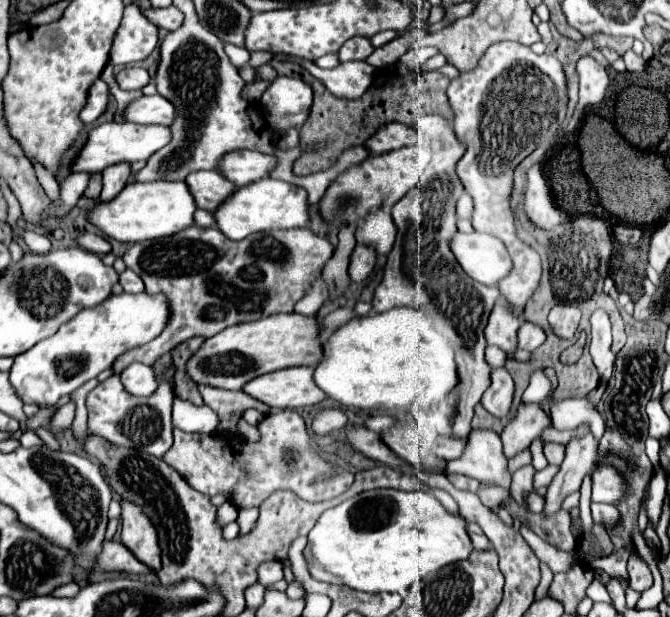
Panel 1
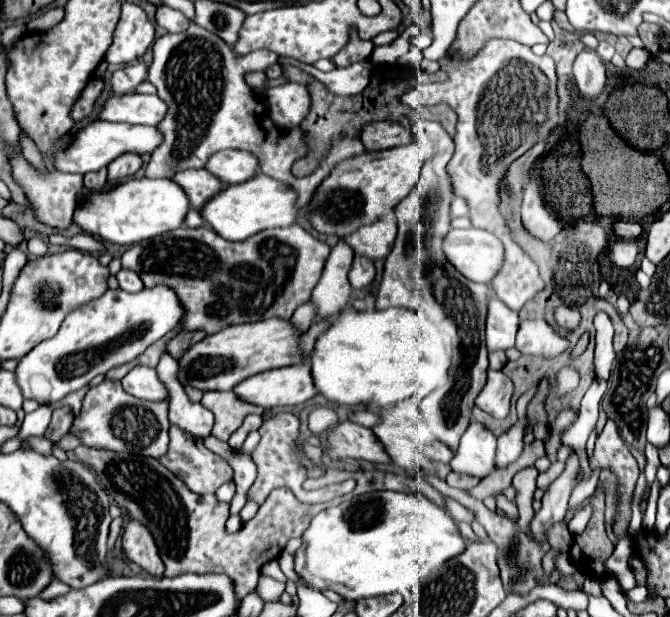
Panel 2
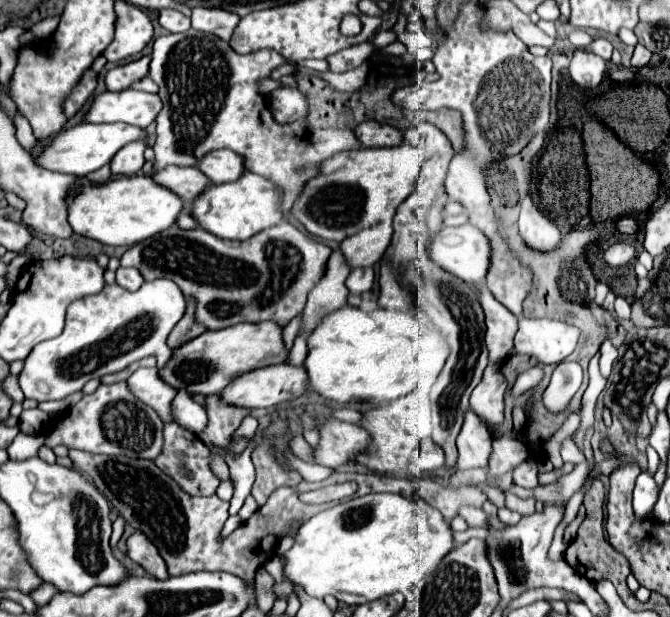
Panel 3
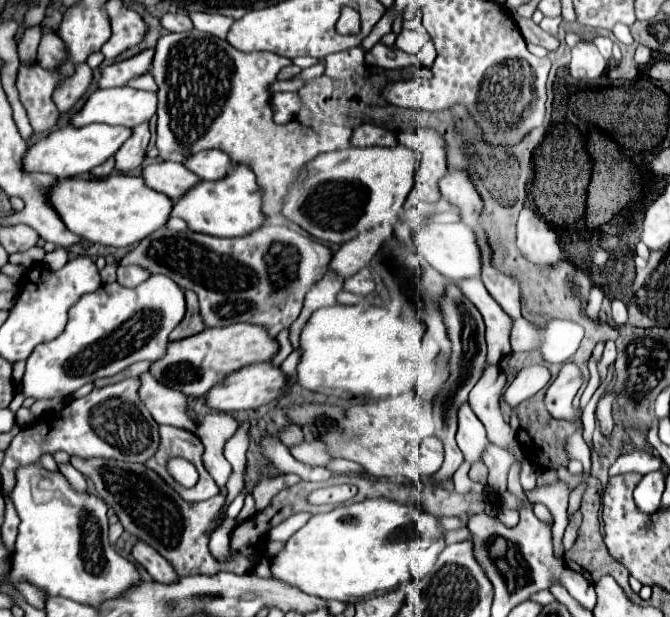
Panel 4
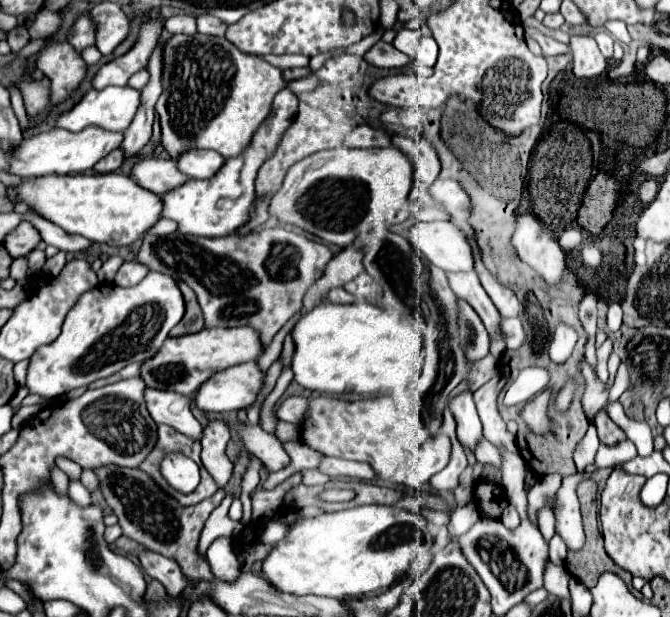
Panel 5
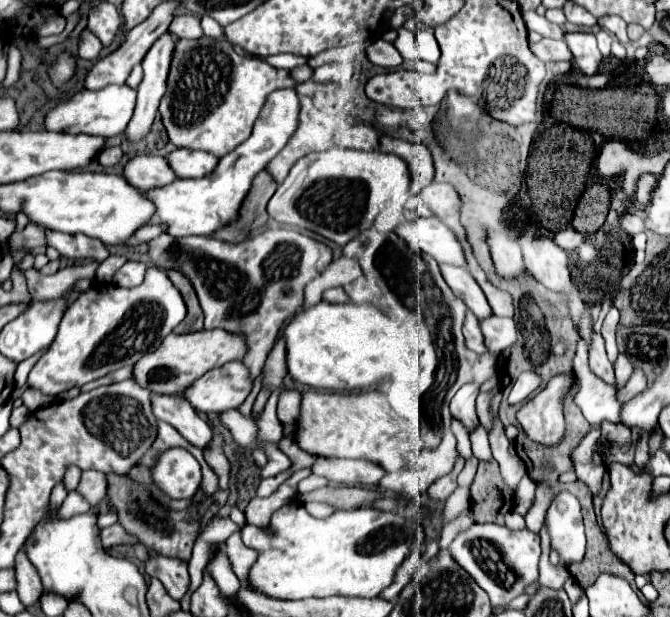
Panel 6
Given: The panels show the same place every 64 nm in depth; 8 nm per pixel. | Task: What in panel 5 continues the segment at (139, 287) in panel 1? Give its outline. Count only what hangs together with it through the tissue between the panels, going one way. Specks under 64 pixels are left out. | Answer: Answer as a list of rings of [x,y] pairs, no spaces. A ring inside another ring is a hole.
[[[124,262],[116,274],[116,284],[118,286],[134,286],[138,282],[142,282],[146,278],[150,270],[146,266],[142,266],[140,262]]]

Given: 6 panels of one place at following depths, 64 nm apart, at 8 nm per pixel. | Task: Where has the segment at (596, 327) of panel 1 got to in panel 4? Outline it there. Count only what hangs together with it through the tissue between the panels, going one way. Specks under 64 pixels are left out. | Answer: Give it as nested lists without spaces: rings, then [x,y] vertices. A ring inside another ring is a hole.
[[[606,342],[606,346],[604,346],[604,354],[602,354],[600,362],[598,362],[598,368],[600,368],[600,378],[602,378],[602,380],[606,380],[608,366],[610,366],[614,360],[616,360],[616,346],[614,346],[614,342]]]

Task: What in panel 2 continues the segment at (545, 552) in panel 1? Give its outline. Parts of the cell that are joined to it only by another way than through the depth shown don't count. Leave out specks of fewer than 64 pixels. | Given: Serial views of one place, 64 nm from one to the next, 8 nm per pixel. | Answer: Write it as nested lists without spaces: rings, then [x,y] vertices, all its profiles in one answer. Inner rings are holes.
[[[534,466],[520,470],[514,478],[512,478],[512,486],[516,490],[516,506],[520,510],[520,520],[518,520],[518,528],[524,534],[530,534],[530,520],[534,518],[534,508],[532,508],[532,498],[534,498],[534,490],[536,490],[536,476],[538,470]],[[558,552],[558,554],[554,556],[554,568],[556,568],[558,572],[562,572],[562,574],[572,574],[572,572],[576,570],[576,566],[574,566],[572,560],[570,560],[570,556],[568,556],[568,554],[562,554],[562,552]]]

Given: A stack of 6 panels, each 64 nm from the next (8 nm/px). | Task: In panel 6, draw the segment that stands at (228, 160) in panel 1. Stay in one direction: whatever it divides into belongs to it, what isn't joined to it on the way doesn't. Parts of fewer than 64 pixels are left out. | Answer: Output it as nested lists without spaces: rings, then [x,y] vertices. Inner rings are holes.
[[[174,150],[168,156],[168,162],[180,178],[202,178],[216,168],[218,158],[202,150]]]

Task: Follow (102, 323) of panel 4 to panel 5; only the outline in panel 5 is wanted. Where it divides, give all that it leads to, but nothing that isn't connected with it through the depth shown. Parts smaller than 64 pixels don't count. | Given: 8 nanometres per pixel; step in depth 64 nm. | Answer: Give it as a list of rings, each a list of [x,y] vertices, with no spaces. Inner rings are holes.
[[[150,272],[140,284],[132,288],[122,288],[118,284],[100,284],[94,290],[82,294],[80,300],[72,306],[64,320],[62,334],[52,344],[46,344],[34,352],[26,374],[26,388],[30,390],[30,394],[38,394],[42,398],[58,398],[74,388],[88,386],[98,378],[112,376],[132,362],[150,360],[150,356],[158,354],[158,348],[162,348],[170,330],[182,320],[182,316],[182,292],[178,284],[162,272]]]

